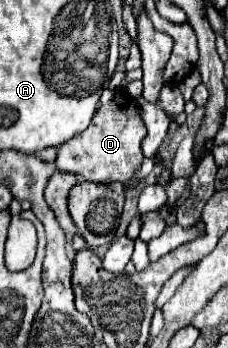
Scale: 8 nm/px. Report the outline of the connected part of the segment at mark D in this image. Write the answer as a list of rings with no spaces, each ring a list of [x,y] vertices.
[[[104,89],[100,97],[100,107],[92,117],[88,129],[72,137],[72,141],[66,141],[58,149],[58,157],[54,163],[58,171],[80,175],[86,181],[98,181],[104,185],[118,181],[126,185],[144,159],[140,149],[144,137],[146,137],[146,125],[138,113],[136,99],[132,99],[126,91],[120,89],[116,91]]]

